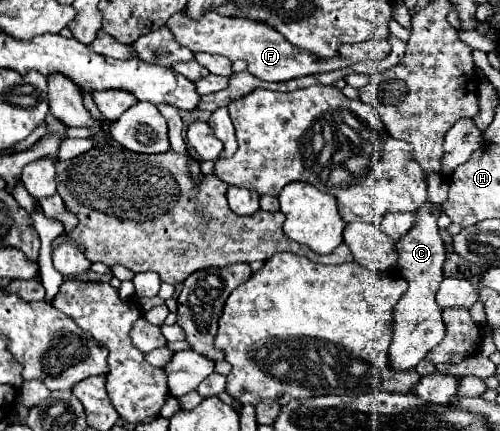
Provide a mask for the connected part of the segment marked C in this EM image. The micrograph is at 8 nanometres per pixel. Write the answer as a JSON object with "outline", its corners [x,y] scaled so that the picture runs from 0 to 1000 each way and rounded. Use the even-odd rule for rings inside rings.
{"outline":[[[850,471],[834,490],[834,517],[830,527],[794,559],[794,624],[806,638],[806,647],[818,657],[818,671],[790,708],[790,759],[786,759],[786,787],[778,800],[778,847],[786,861],[818,861],[834,852],[838,838],[850,833],[850,824],[882,796],[890,782],[890,749],[882,740],[886,717],[870,703],[870,680],[878,666],[878,652],[886,647],[886,606],[890,606],[890,568],[878,550],[874,527],[874,499],[878,485]]]}

